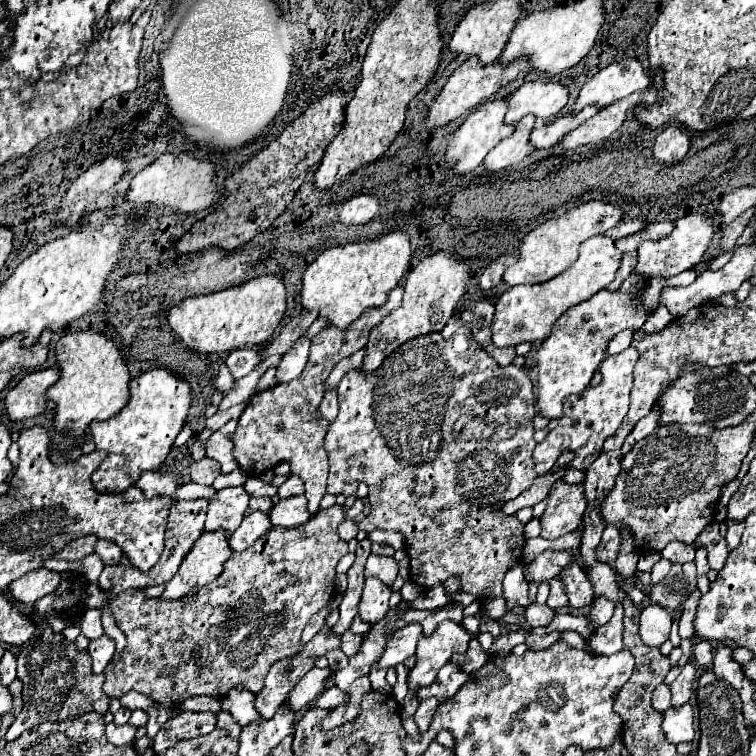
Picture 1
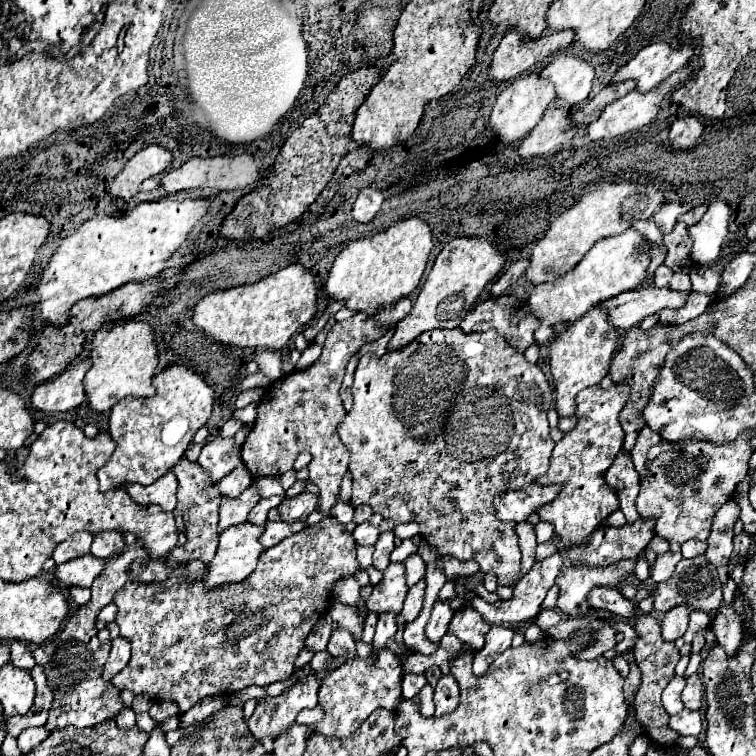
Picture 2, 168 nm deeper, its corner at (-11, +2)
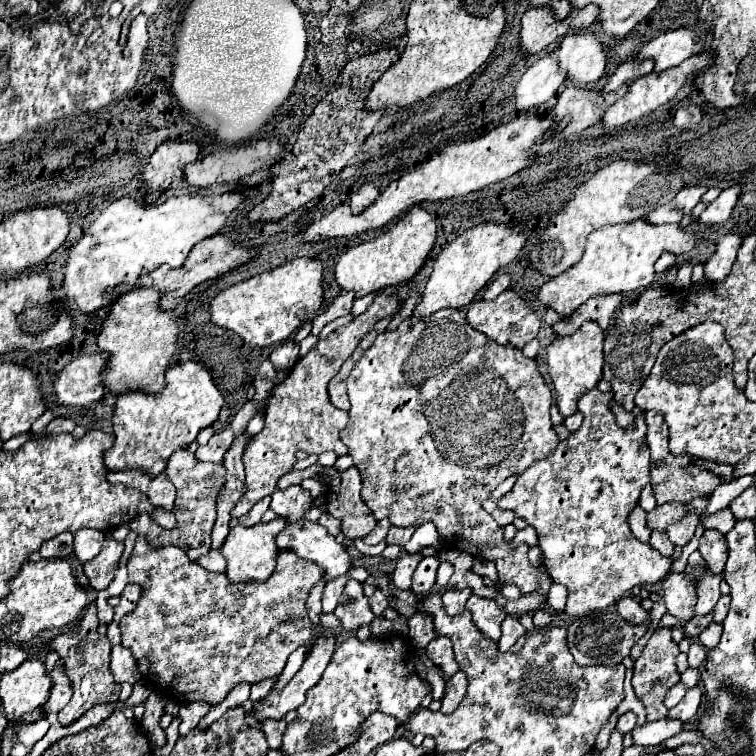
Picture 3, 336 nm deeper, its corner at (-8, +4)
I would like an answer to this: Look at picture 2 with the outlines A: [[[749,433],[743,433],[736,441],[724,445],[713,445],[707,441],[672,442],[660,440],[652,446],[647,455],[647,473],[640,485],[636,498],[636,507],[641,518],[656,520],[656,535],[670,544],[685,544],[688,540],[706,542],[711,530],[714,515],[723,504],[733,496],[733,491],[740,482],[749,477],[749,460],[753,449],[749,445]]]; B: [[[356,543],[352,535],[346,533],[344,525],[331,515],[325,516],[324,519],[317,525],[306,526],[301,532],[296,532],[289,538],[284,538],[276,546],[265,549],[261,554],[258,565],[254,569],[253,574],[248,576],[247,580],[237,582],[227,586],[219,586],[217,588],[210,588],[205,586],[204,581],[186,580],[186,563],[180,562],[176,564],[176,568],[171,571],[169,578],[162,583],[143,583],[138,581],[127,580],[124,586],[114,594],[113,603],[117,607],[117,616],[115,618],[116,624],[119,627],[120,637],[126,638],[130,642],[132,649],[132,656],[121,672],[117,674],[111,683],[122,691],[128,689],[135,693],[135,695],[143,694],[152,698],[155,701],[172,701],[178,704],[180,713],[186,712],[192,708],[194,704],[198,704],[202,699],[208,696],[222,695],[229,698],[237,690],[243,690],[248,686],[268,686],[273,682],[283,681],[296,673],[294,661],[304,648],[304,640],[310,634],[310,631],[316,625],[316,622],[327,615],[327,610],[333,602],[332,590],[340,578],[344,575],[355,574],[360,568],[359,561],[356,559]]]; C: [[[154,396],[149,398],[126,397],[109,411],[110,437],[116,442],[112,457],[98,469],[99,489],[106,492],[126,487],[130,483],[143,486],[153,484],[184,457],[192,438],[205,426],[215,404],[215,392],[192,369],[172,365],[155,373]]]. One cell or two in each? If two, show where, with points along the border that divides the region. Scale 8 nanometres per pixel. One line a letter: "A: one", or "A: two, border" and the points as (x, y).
A: one
B: one
C: one

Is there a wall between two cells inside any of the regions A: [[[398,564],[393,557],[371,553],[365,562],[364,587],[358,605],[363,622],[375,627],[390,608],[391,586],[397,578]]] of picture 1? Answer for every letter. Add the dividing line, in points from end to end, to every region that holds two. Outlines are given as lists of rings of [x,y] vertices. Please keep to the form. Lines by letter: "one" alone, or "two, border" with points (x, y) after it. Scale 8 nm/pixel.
A: two, border (365, 579), (368, 576), (374, 575), (390, 587)

